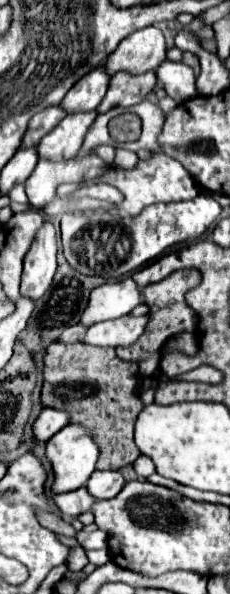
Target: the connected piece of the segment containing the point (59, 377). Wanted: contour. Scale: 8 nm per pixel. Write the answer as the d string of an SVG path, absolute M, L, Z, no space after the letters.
M54 342L46 348L42 402L50 408L66 408L70 412L70 422L88 428L100 446L100 458L96 464L98 470L120 470L140 456L134 444L134 418L142 412L144 402L140 394L134 392L138 390L140 380L140 372L136 370L138 364L120 360L114 348L90 346L86 342Z

